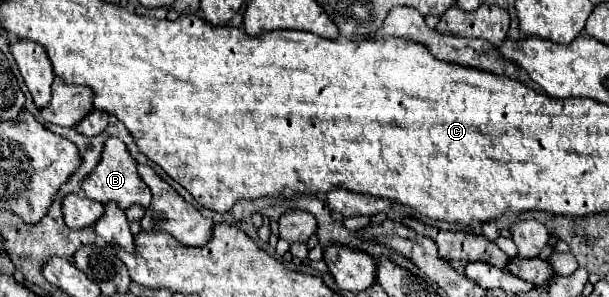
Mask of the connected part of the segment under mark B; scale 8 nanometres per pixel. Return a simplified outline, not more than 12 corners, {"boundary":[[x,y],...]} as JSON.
{"boundary":[[116,137],[82,181],[88,199],[148,207],[138,161]]}

